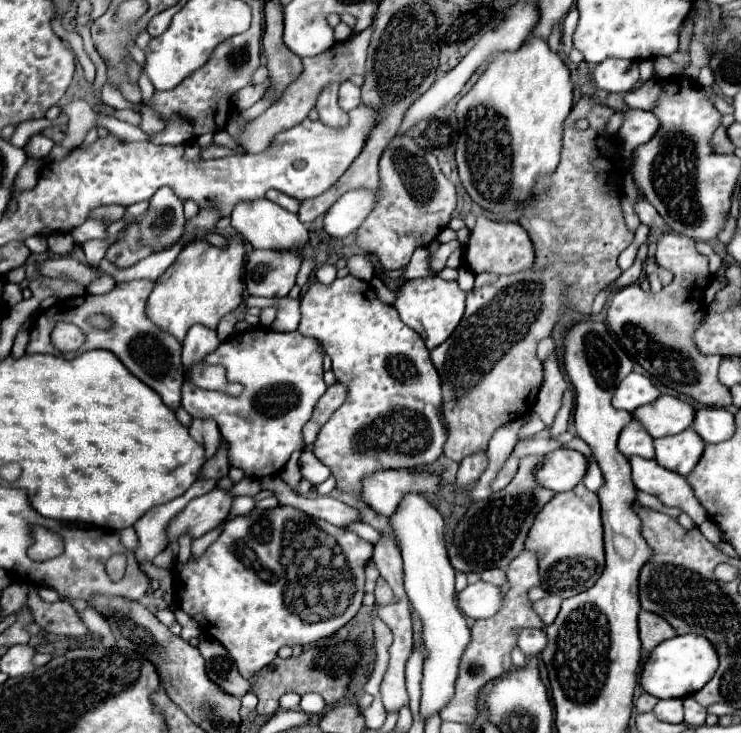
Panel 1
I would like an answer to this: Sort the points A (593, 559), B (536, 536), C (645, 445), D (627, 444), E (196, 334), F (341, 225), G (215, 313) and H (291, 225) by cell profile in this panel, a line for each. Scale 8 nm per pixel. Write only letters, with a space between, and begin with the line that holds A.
A B
C D
E
F
G
H

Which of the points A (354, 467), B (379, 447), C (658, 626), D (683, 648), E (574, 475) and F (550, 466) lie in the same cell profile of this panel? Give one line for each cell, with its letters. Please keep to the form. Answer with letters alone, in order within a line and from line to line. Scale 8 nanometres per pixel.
A B
C
D
E F

